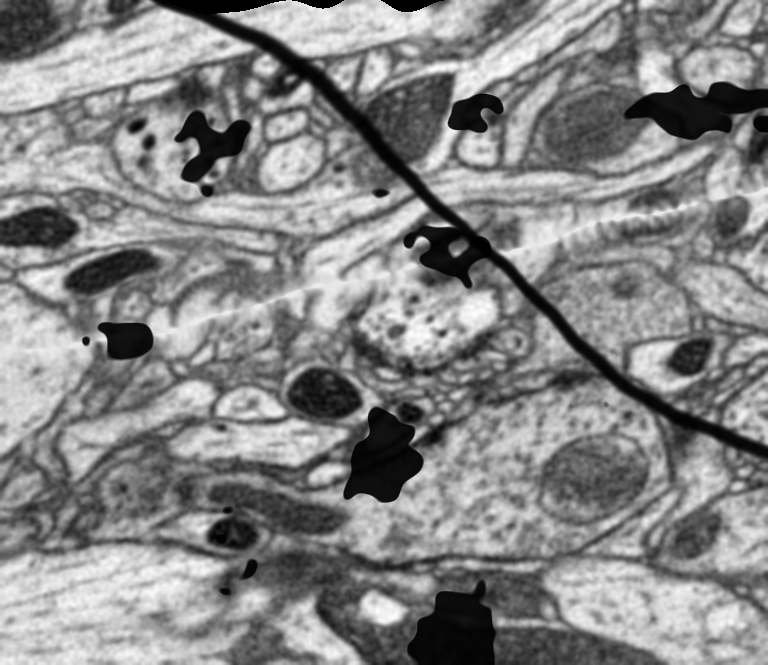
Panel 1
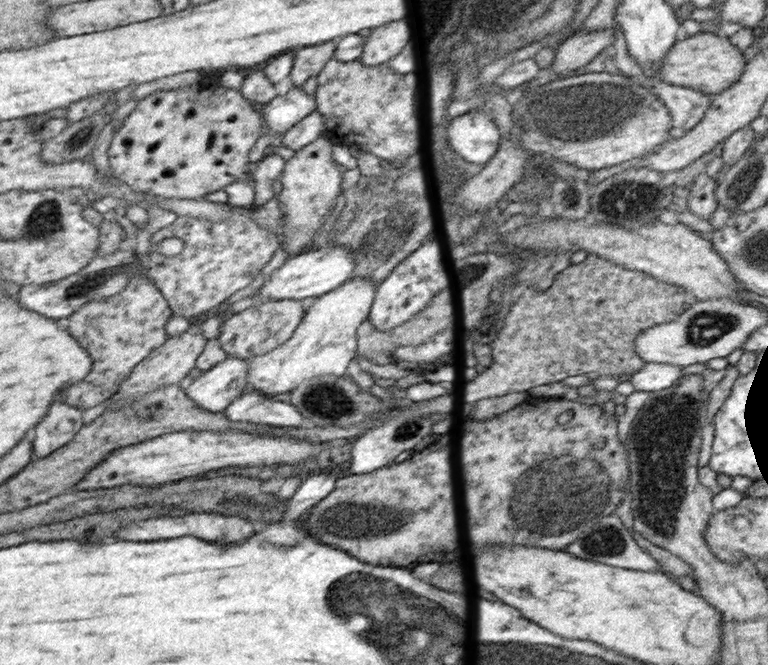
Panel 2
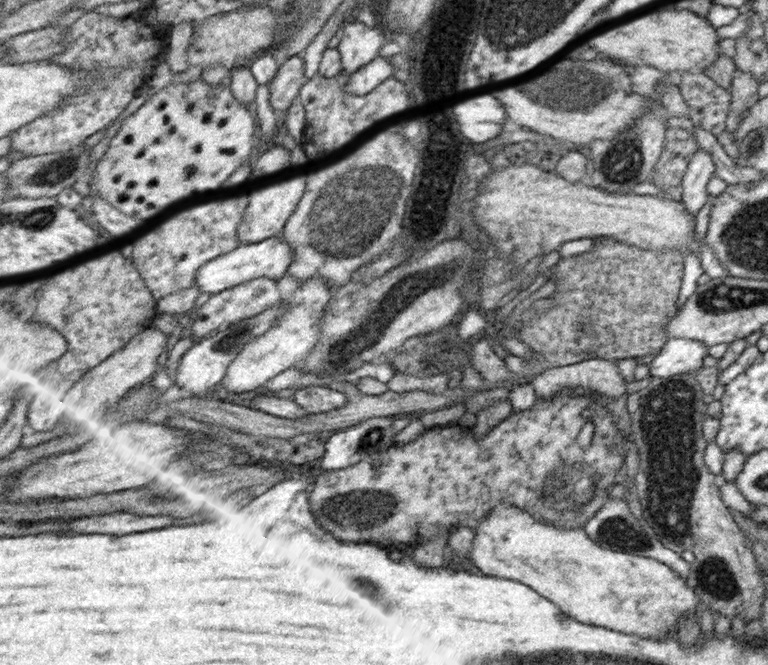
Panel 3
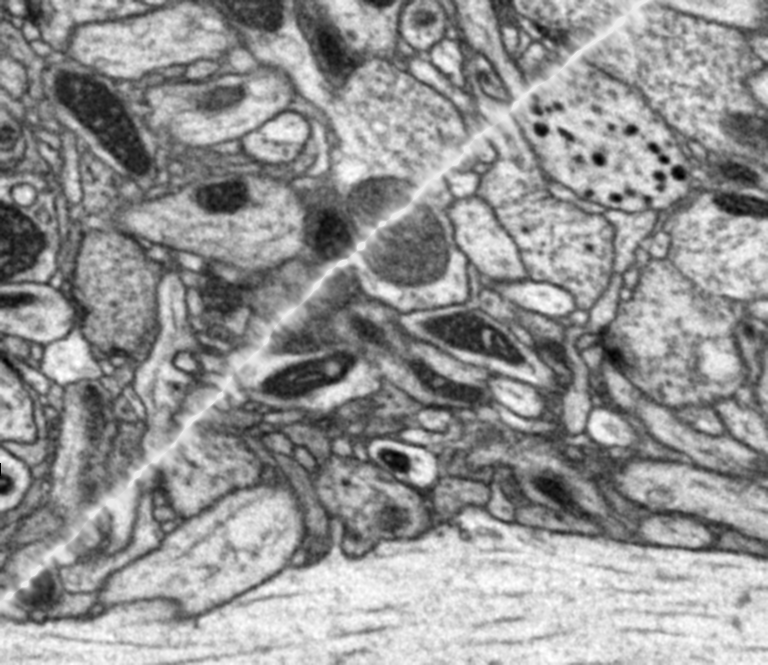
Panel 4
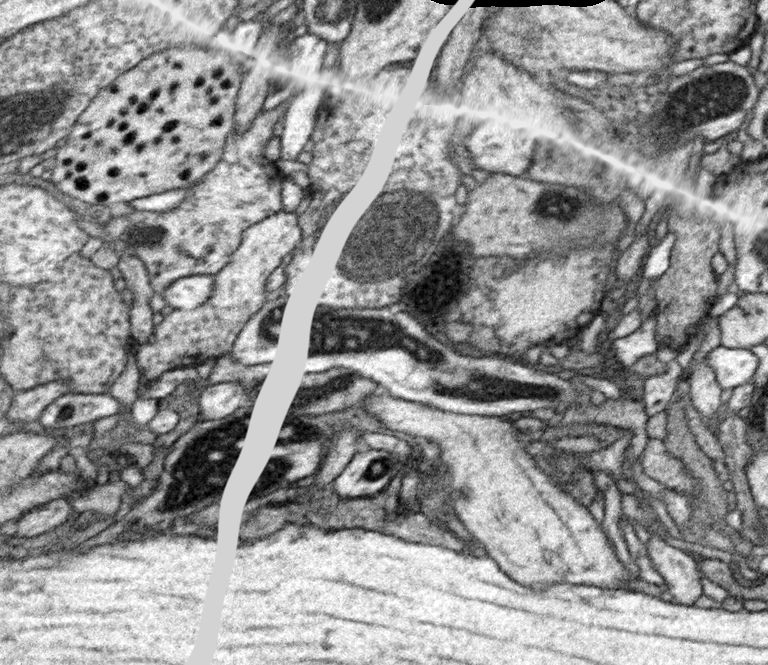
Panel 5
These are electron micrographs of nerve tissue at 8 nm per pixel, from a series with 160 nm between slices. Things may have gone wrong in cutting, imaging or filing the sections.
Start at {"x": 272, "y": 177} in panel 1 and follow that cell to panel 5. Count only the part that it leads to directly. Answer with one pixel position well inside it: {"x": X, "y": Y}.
{"x": 186, "y": 338}

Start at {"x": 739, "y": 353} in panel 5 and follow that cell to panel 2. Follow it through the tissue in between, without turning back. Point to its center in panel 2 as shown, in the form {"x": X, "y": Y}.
{"x": 651, "y": 376}

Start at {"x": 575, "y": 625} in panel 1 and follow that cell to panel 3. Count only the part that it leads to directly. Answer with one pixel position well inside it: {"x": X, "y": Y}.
{"x": 633, "y": 595}

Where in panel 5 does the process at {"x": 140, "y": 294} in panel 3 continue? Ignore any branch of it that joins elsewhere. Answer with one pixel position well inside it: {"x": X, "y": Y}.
{"x": 78, "y": 330}

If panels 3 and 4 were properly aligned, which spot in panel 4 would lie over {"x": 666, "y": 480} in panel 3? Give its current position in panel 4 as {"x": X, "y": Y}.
{"x": 99, "y": 486}

